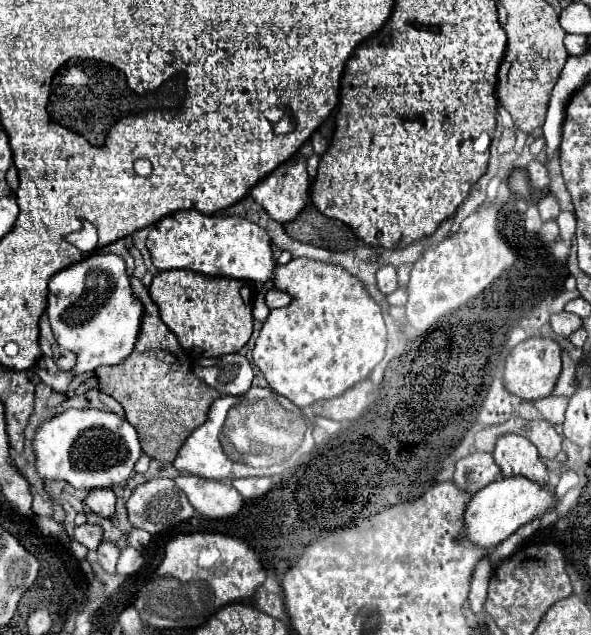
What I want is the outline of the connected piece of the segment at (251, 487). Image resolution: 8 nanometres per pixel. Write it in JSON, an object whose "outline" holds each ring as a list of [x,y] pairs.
{"outline":[[[235,478],[231,480],[231,486],[245,498],[259,498],[261,494],[271,490],[271,478]]]}

